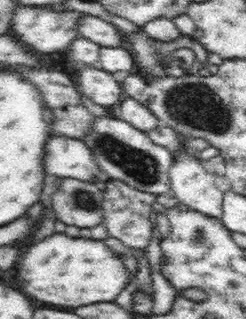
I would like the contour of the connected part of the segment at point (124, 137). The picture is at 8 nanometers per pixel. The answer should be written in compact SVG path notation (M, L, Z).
M108 116L94 117L92 129L82 141L88 144L94 159L108 179L116 179L127 183L134 189L156 195L169 194L171 183L170 166L173 162L172 153L162 145L156 145L148 134L132 127L127 121Z

